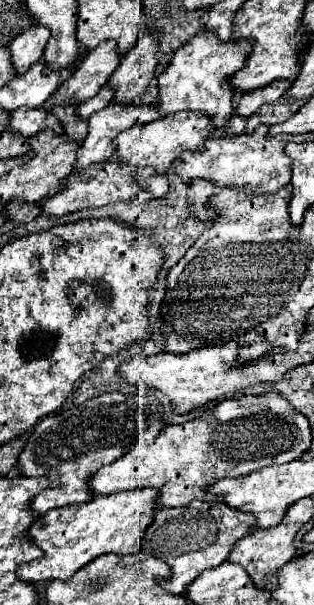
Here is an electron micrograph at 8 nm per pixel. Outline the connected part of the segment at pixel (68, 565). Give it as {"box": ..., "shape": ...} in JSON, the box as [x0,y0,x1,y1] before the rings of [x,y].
{"box":[16,488,158,584],"shape":[[[154,488],[128,490],[108,496],[94,496],[84,504],[62,506],[56,510],[48,510],[44,516],[38,516],[26,536],[42,550],[42,558],[20,564],[16,572],[18,580],[34,584],[58,578],[62,582],[68,582],[76,570],[102,554],[138,552],[138,540],[146,532],[146,526],[152,522],[152,516],[156,512],[156,496],[158,492]]]}

